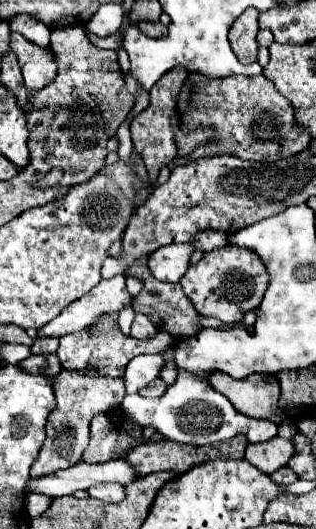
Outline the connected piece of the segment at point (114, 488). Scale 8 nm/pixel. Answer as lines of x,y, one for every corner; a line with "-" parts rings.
96,484
88,492
92,498
104,500
104,502
120,502
122,498
126,498
126,490
122,484

